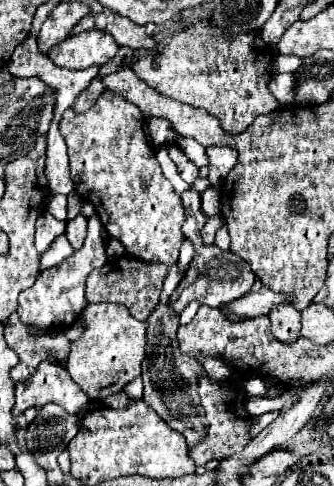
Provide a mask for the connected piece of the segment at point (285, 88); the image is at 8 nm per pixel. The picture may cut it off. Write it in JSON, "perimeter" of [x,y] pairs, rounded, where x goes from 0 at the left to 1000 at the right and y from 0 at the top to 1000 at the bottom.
{"perimeter":[[[820,152],[802,169],[802,185],[814,185],[820,202],[838,214],[874,210],[874,202],[880,202],[874,181],[880,181],[880,156],[874,152]]]}

